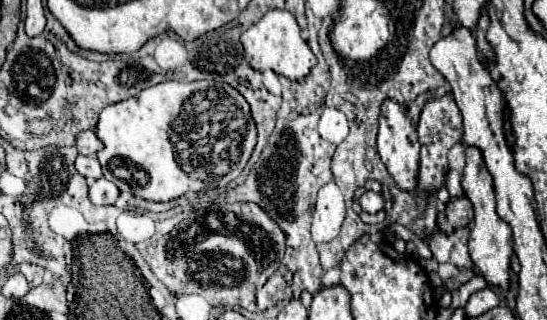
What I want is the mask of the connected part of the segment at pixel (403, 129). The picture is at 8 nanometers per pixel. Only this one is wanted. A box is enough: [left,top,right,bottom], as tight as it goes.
[376,99,420,191]

